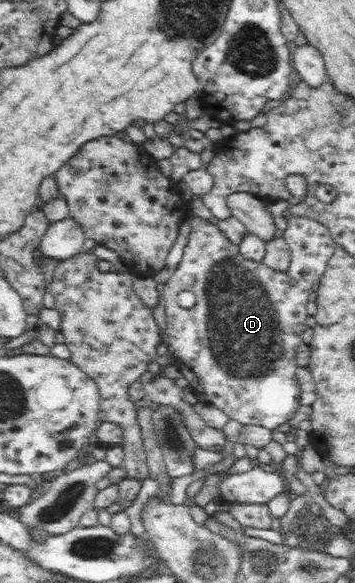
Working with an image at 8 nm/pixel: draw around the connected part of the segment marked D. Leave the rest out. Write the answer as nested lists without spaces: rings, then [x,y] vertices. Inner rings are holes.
[[[289,215],[285,220],[287,228],[285,228],[283,233],[283,239],[290,248],[290,266],[285,271],[279,271],[267,267],[262,262],[245,259],[239,253],[237,245],[229,241],[227,237],[224,237],[217,225],[213,225],[208,220],[192,216],[190,220],[192,230],[188,238],[188,243],[184,248],[183,260],[173,271],[171,279],[163,286],[163,302],[165,303],[165,315],[167,316],[166,331],[169,334],[168,345],[175,350],[175,364],[181,371],[182,376],[189,382],[189,389],[197,397],[198,403],[209,403],[225,411],[225,414],[229,415],[230,419],[235,419],[244,425],[261,425],[273,430],[283,423],[287,423],[295,412],[299,410],[299,407],[302,406],[299,383],[296,379],[296,370],[299,366],[294,360],[294,354],[296,353],[296,347],[299,346],[303,332],[307,330],[307,317],[309,316],[307,313],[307,304],[310,302],[309,296],[313,292],[313,286],[317,282],[320,282],[323,274],[326,272],[326,265],[332,258],[337,246],[336,242],[332,239],[329,229],[319,224],[315,219]],[[181,292],[191,292],[191,294],[194,294],[195,305],[191,306],[191,308],[181,306],[181,302],[179,302],[179,294]]]

